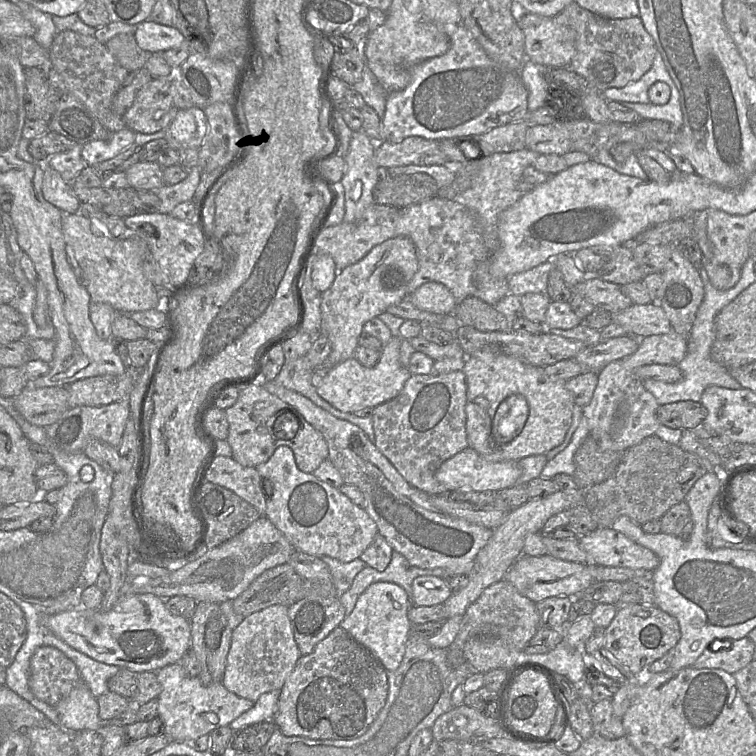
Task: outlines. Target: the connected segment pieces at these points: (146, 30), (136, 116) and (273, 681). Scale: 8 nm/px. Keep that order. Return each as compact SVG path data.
M145 20L136 25L134 37L138 46L149 53L162 53L180 47L185 37L176 27Z
M171 77L153 78L137 93L131 107L122 115L126 128L152 134L166 126L166 114L173 106Z
M275 604L246 616L232 631L222 683L241 698L256 702L267 692L281 690L301 654L286 605Z

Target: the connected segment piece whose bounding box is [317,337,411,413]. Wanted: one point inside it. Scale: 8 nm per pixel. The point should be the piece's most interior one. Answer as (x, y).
(348, 386)

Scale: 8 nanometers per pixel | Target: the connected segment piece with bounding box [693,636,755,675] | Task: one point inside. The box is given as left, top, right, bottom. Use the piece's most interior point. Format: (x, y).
(731, 657)

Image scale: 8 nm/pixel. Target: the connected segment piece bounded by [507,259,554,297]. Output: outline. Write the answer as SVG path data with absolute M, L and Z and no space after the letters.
M554 259L547 260L530 270L513 274L507 282L509 291L518 297L526 293L546 293L549 272L553 267Z

